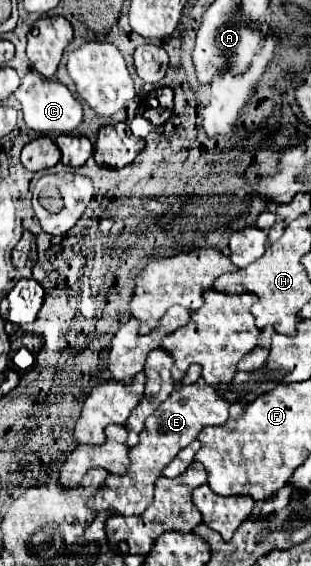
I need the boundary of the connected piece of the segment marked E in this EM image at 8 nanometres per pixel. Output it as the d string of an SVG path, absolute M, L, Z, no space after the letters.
M190 384L176 388L148 418L140 436L140 442L130 448L130 464L128 472L124 476L110 474L102 488L88 500L88 506L92 512L104 512L112 510L122 516L138 516L150 506L152 492L154 492L154 480L162 474L162 470L172 462L172 458L186 448L192 440L196 440L198 432L204 426L224 424L228 420L228 408L230 404L224 402L214 388Z

